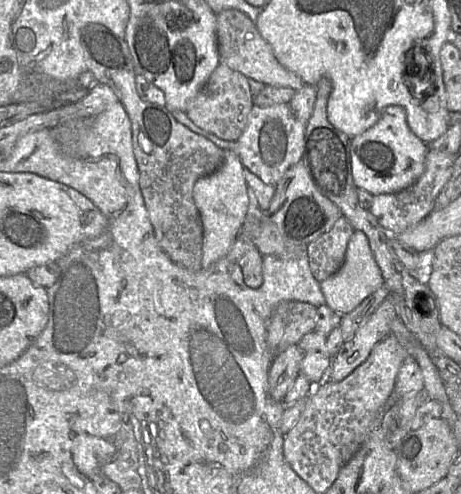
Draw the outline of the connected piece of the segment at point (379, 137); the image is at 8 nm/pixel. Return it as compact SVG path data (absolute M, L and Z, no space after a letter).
M397 105L388 106L374 126L350 139L354 184L373 195L401 191L423 174L428 151L428 144L409 128L405 109Z

